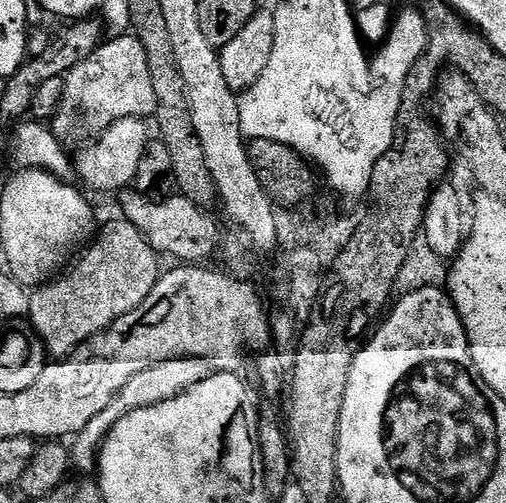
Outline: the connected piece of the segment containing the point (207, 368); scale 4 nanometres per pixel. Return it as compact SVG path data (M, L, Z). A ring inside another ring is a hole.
M195 357L156 363L156 367L148 367L148 371L140 371L140 375L136 375L127 386L123 387L112 399L112 403L108 403L108 407L104 407L104 411L100 411L100 415L96 415L96 419L92 419L88 427L84 427L84 431L80 431L73 438L69 446L73 468L77 471L79 469L82 473L93 474L99 454L102 452L103 441L112 431L112 427L116 427L116 423L124 419L124 415L132 411L140 411L140 407L152 407L161 401L176 399L176 395L188 391L196 383L204 383L204 379L211 377L215 371L215 366L211 362Z

